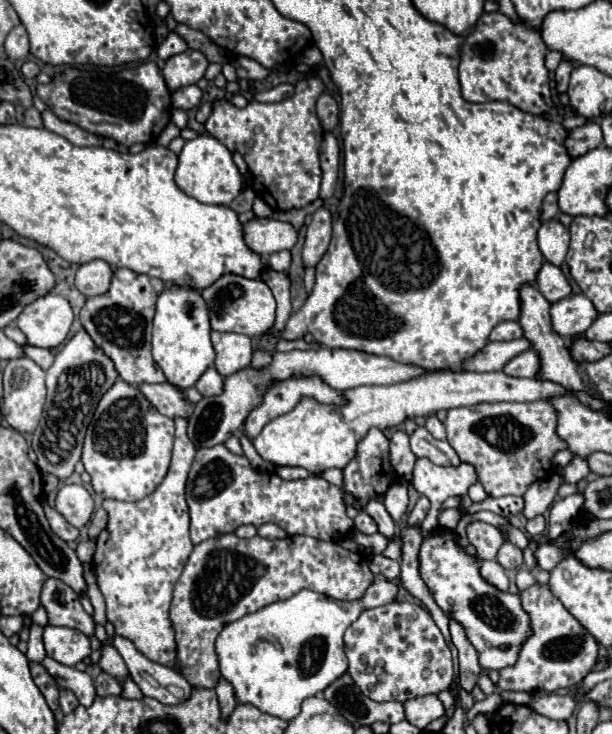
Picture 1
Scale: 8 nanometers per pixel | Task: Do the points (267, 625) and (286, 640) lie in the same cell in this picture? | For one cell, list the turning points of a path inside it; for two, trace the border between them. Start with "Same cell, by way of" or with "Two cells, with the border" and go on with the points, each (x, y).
Same cell, by way of (279, 631)

